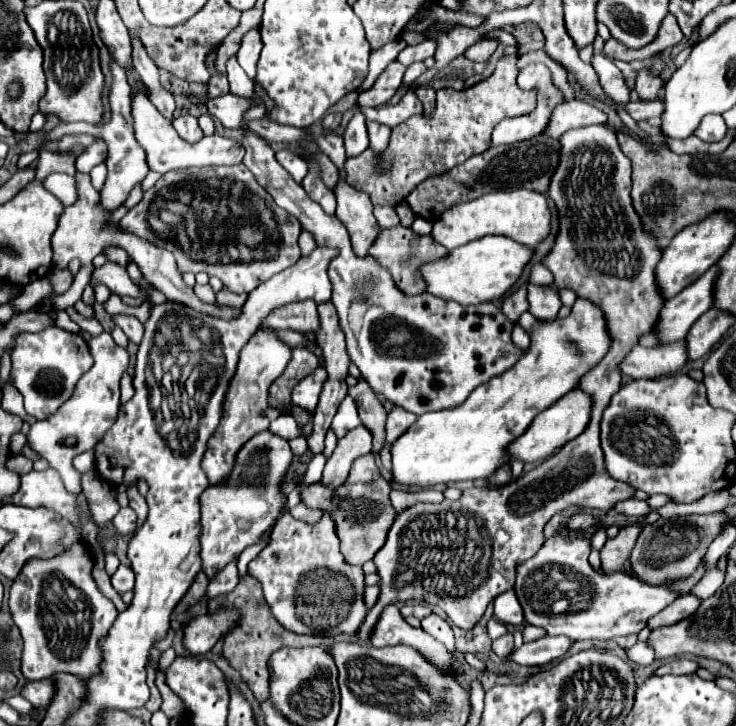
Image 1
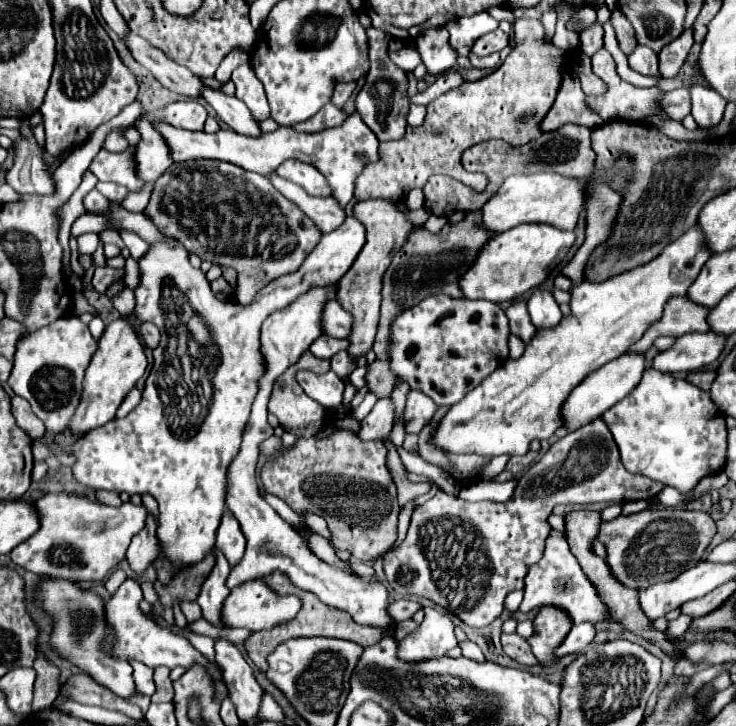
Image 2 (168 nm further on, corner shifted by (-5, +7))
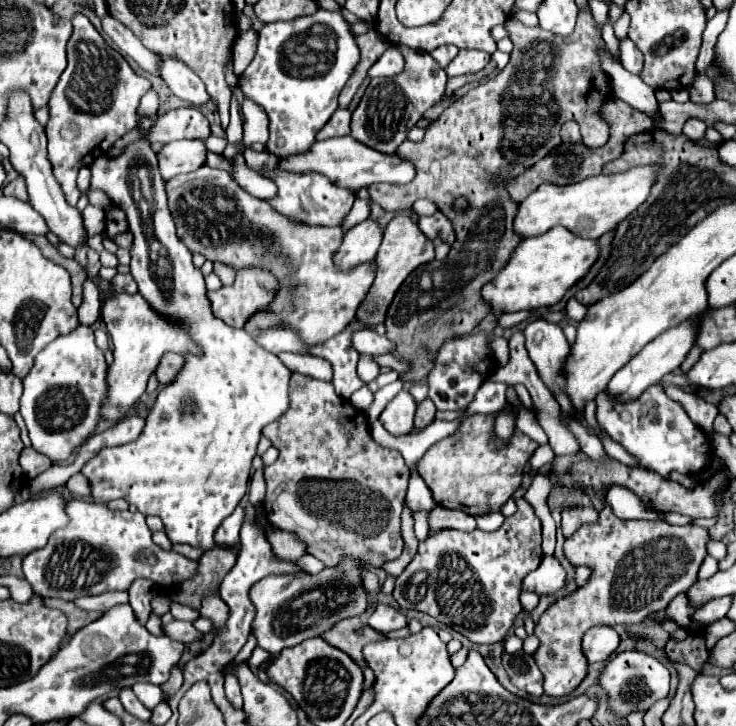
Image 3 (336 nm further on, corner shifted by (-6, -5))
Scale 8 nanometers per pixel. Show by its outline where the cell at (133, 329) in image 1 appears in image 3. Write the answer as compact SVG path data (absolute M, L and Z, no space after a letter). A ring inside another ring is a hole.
M165 354L159 368L157 368L157 380L159 384L171 384L177 378L177 372L181 372L185 364L185 358L179 354Z

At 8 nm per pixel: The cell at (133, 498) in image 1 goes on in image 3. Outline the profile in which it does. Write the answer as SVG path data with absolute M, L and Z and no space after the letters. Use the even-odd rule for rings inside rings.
M135 580L129 588L129 604L137 620L141 620L141 624L145 624L151 614L149 602L153 596L155 596L155 586L149 580Z

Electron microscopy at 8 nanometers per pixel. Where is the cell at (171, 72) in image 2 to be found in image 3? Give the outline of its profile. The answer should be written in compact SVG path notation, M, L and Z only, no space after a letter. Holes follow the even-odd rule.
M103 16L101 18L101 26L103 32L111 38L117 49L128 56L131 56L145 72L159 76L157 70L157 58L153 56L151 50L147 50L141 40L137 36L133 36L133 32L129 32L129 28L125 27L121 22L115 20L113 16Z

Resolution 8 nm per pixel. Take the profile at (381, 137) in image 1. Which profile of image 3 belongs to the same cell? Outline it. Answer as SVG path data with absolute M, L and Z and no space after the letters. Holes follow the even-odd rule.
M397 44L397 48L405 56L403 72L391 78L373 78L351 116L351 136L383 154L393 154L399 148L423 112L441 100L447 82L445 70L429 54L409 50L405 44Z

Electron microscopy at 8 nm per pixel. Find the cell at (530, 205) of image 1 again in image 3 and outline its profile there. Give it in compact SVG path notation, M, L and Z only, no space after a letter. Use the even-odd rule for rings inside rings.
M649 164L649 166L635 166L625 172L617 174L599 174L589 180L569 184L569 186L555 186L555 184L541 184L529 198L519 204L519 212L515 218L515 232L529 238L545 234L553 226L565 226L577 236L583 238L601 238L609 234L633 214L647 198L657 182L657 174L661 172L663 164Z

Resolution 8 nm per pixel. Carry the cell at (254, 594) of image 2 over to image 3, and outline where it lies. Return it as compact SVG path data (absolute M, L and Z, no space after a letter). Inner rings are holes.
M345 556L341 564L325 568L323 572L311 576L265 576L257 584L253 584L249 594L257 608L257 616L253 620L257 646L265 648L273 656L283 648L295 646L307 638L321 636L339 620L361 616L369 608L369 598L363 588L363 564L361 560L353 560L351 556Z

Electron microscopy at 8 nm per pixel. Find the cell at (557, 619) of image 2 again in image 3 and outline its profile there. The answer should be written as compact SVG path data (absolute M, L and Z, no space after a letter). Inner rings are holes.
M605 504L605 508L599 512L599 520L597 520L597 522L585 524L585 526L581 526L573 536L569 536L569 538L565 540L565 544L563 544L563 552L565 552L567 560L569 560L573 566L587 566L587 568L591 570L591 576L589 576L589 580L585 582L585 586L577 588L573 594L569 594L569 596L565 596L565 598L557 598L557 600L545 610L545 614L539 618L539 622L537 622L537 626L535 626L535 636L539 638L541 644L539 644L537 652L533 654L533 658L535 658L535 664L539 666L539 670L541 670L541 674L543 674L543 690L545 690L545 694L551 696L551 698L563 698L563 696L571 694L573 690L577 690L577 686L583 682L583 678L585 678L587 672L589 672L589 662L585 660L585 654L583 654L583 650L581 650L581 638L583 638L583 634L585 634L589 628L593 628L593 626L615 626L615 624L621 624L621 626L641 624L641 622L649 616L649 612L657 612L657 610L665 608L677 594L687 592L687 590L697 582L699 566L701 566L703 558L707 556L707 548L705 548L707 540L709 540L709 532L707 532L705 528L699 528L699 526L671 526L671 524L667 524L667 522L649 522L649 520L621 520L621 518L617 518L617 516L613 514L613 510L611 510L607 504Z

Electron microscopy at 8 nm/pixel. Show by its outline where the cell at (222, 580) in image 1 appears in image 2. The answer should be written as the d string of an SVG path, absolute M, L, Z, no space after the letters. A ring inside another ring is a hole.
M226 512L222 516L222 522L218 526L216 546L224 552L226 560L230 562L230 566L236 566L242 560L242 556L244 556L246 538L244 538L244 534L240 530L238 520L232 516L232 512Z

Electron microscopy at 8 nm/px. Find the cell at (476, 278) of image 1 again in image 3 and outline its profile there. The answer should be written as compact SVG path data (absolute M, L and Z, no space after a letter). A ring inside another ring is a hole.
M555 226L541 236L523 240L513 252L507 266L493 282L483 288L483 298L495 312L517 312L533 308L549 308L563 300L565 292L577 286L599 258L599 242L573 236L567 228Z

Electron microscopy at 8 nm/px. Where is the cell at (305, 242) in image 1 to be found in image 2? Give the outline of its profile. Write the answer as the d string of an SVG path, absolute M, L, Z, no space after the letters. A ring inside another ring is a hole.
M272 174L270 182L288 200L294 200L300 206L300 210L304 210L308 214L308 218L320 228L322 234L332 232L334 228L338 228L344 222L346 212L338 206L338 202L334 198L314 198L314 196L308 196L298 184L292 184L292 182L280 178L278 174Z

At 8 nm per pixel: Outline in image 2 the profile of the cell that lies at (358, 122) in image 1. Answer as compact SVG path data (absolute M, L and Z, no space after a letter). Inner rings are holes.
M358 112L350 114L342 122L342 126L322 130L316 134L304 134L292 128L278 128L276 132L262 134L260 138L240 136L238 132L232 132L232 130L218 130L216 134L188 132L188 130L172 128L172 124L164 124L162 120L154 120L152 126L164 136L174 162L184 162L194 158L216 158L264 176L274 172L286 158L298 158L302 162L308 162L314 168L318 168L322 176L328 180L328 186L332 188L332 198L336 198L342 208L346 208L346 204L352 200L354 180L362 172L364 162L378 160L378 138L376 134L370 132L370 128L364 124Z

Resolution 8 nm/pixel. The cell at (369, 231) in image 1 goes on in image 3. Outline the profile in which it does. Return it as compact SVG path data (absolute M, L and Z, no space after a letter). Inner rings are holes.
M397 214L385 228L385 236L383 236L383 244L375 256L377 262L377 278L367 294L367 298L361 302L359 310L357 310L357 320L363 320L365 324L369 324L371 328L379 322L385 320L385 312L397 292L397 288L405 282L405 278L419 268L421 264L427 264L435 258L435 246L433 242L419 230L417 222L409 216L409 214Z

